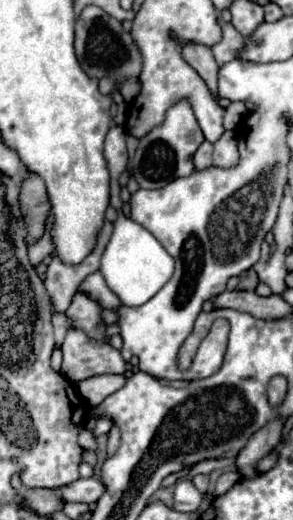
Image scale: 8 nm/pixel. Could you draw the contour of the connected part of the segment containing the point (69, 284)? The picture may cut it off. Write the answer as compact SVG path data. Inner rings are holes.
M106 222L98 234L98 244L96 250L92 252L92 256L88 256L82 264L78 266L66 266L62 264L56 256L52 256L52 262L48 264L48 272L46 272L46 290L52 298L52 310L54 312L66 312L66 308L70 306L70 300L74 296L74 292L78 290L78 286L82 284L82 280L96 272L100 268L100 258L102 252L106 248L106 244L110 242L114 224Z

